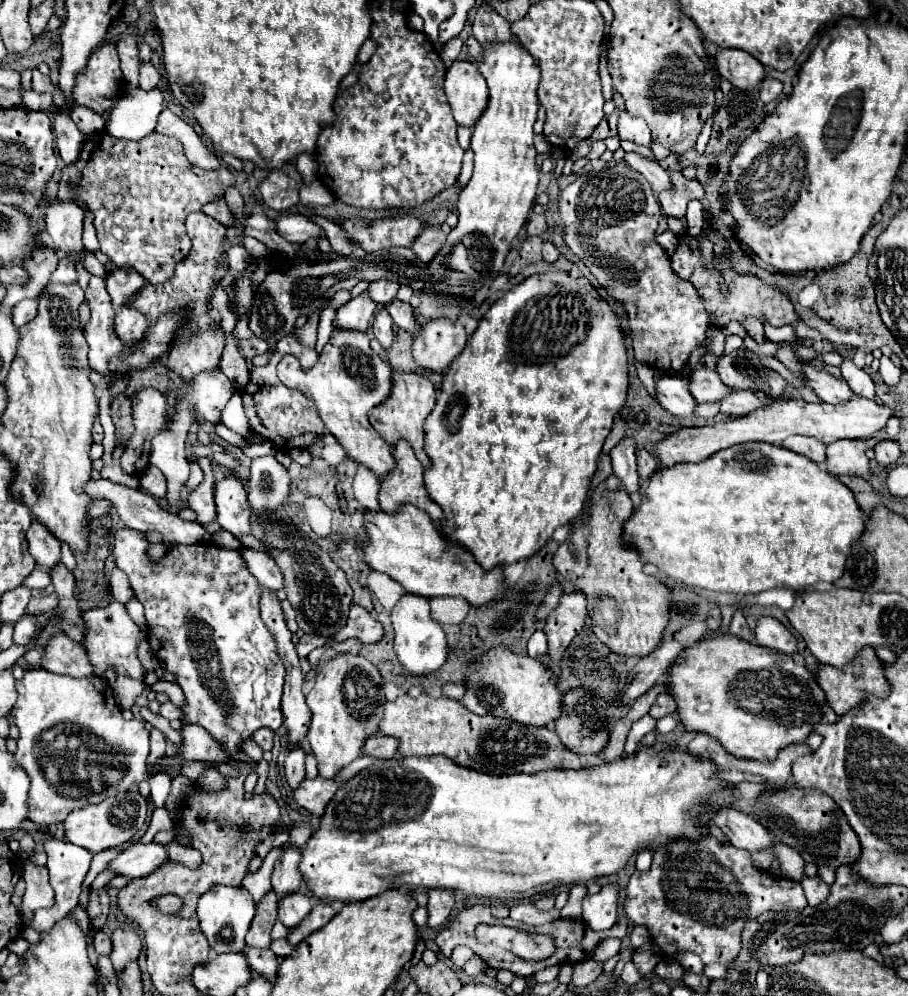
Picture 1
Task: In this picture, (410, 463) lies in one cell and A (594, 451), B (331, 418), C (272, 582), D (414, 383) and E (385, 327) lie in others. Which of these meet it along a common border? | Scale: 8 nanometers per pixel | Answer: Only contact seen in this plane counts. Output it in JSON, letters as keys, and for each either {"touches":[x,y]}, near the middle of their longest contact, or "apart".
{"A":{"touches":[431,497]},"B":{"touches":[395,464]},"C":"apart","D":{"touches":[412,450]},"E":"apart"}

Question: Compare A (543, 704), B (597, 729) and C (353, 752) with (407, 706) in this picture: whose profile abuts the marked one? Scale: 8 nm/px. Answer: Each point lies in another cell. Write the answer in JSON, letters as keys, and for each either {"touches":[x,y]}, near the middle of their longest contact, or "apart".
{"A":{"touches":[500,717]},"B":{"touches":[565,745]},"C":{"touches":[382,717]}}

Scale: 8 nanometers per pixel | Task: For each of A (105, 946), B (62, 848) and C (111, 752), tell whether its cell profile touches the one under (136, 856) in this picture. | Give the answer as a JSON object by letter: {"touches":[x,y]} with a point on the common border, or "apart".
{"A":"apart","B":"apart","C":"apart"}

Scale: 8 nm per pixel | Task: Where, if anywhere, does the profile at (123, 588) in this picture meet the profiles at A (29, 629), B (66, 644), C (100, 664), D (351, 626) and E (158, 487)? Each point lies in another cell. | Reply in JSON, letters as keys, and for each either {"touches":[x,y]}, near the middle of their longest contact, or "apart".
{"A":"apart","B":"apart","C":{"touches":[118,602]},"D":"apart","E":"apart"}

